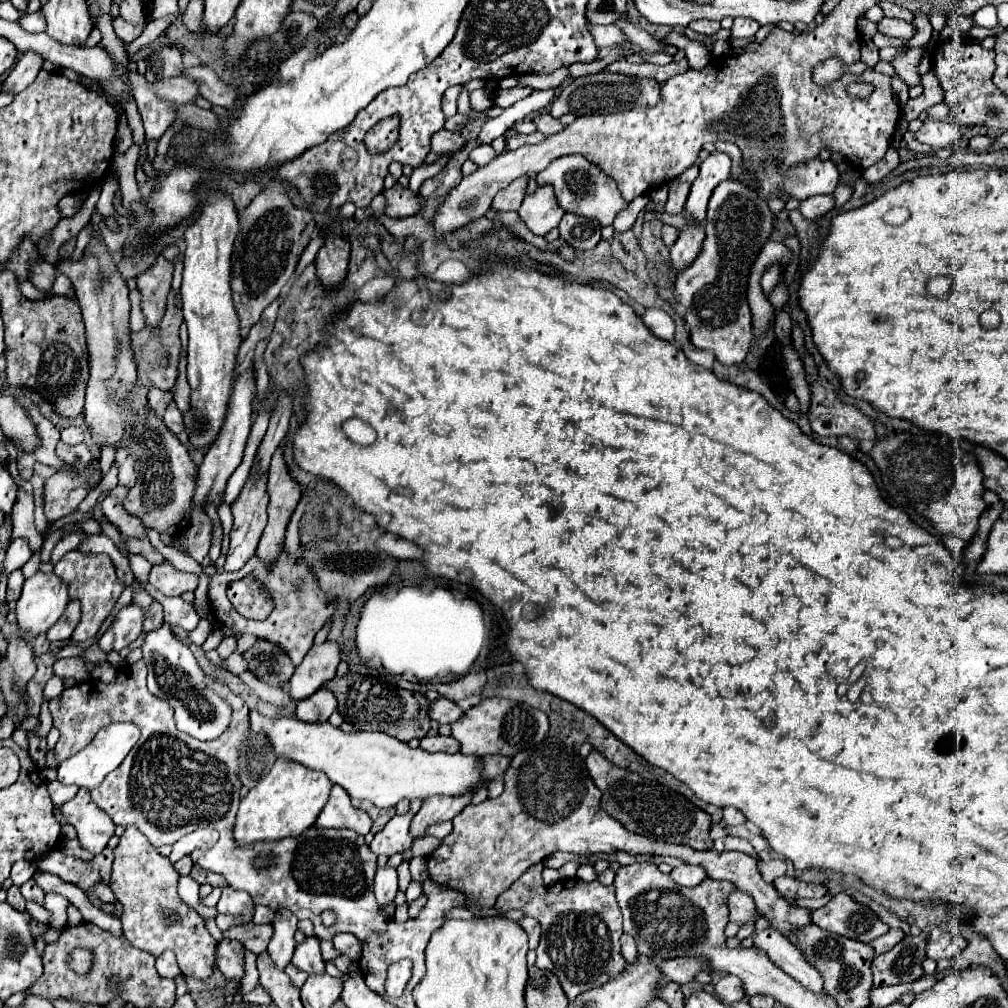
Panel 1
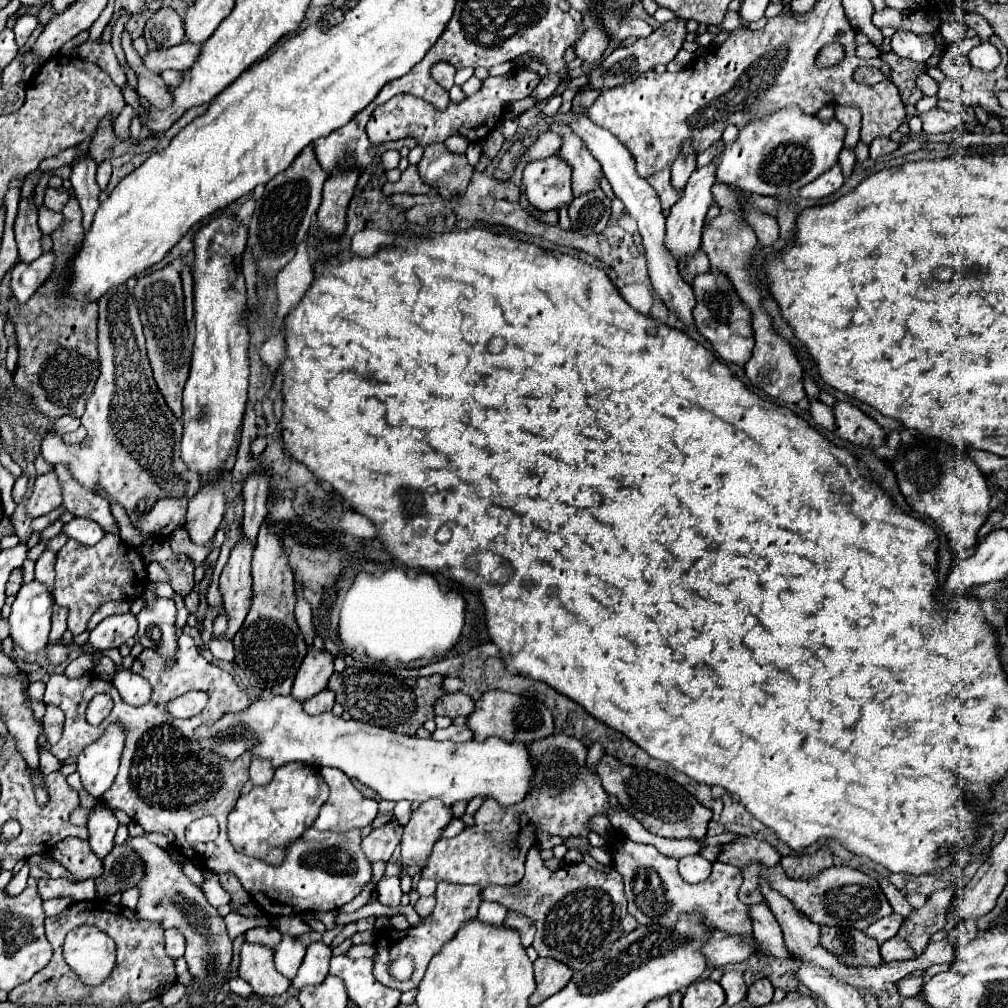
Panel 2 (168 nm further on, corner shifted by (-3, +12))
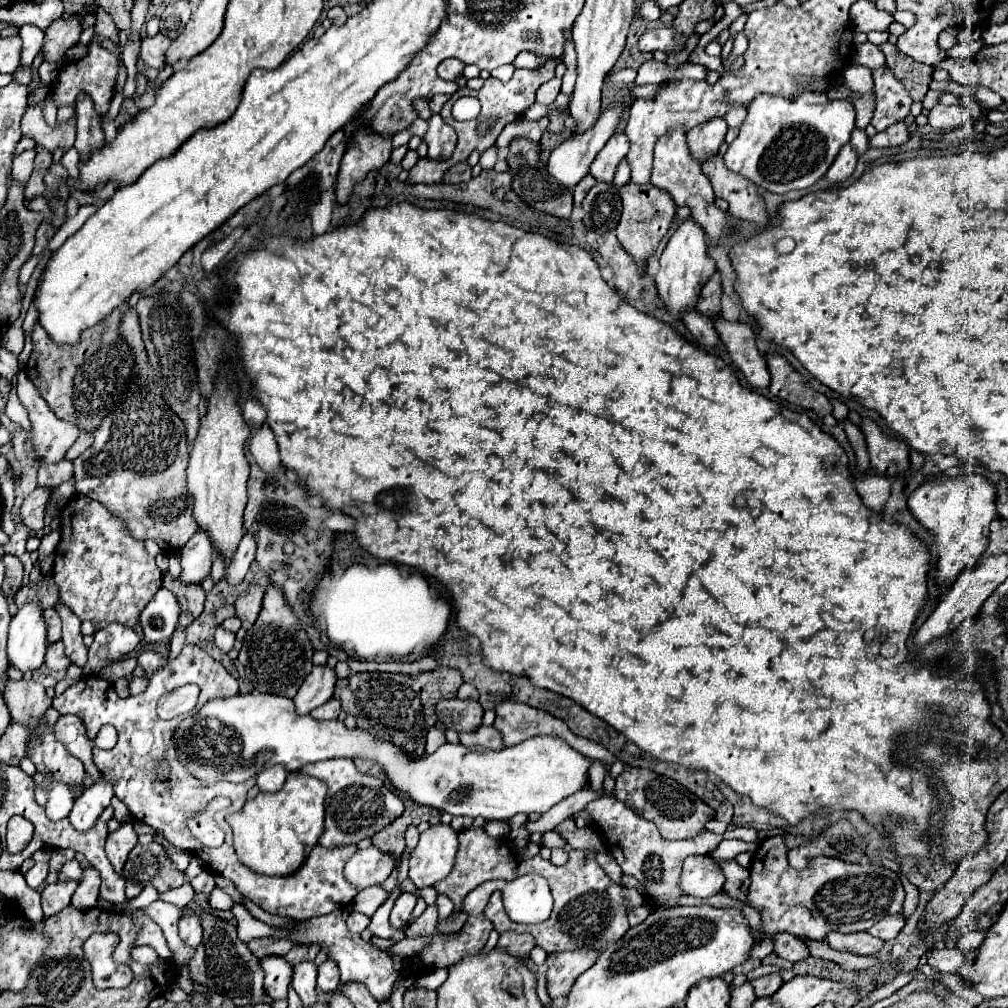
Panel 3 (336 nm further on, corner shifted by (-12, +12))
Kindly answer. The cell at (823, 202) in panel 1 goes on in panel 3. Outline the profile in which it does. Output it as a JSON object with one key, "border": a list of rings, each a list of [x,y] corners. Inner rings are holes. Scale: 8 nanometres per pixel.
{"border":[[[846,143],[838,157],[834,159],[834,163],[830,165],[826,177],[832,181],[832,183],[840,183],[840,181],[846,181],[852,173],[854,173],[854,167],[856,167],[856,161],[858,161],[858,153],[852,149],[850,143]]]}

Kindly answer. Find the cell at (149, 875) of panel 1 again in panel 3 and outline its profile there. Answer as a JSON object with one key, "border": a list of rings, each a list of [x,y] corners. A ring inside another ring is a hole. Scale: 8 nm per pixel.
{"border":[[[198,893],[194,901],[188,905],[188,913],[198,913],[202,917],[202,927],[204,927],[204,939],[196,947],[194,957],[190,959],[190,973],[192,979],[198,981],[200,985],[206,985],[214,989],[214,993],[224,995],[232,999],[236,1005],[256,1005],[262,1003],[264,997],[264,971],[260,969],[260,961],[250,953],[246,943],[242,943],[236,935],[236,927],[228,925],[224,919],[204,913],[200,905],[204,905],[208,899],[206,895]]]}

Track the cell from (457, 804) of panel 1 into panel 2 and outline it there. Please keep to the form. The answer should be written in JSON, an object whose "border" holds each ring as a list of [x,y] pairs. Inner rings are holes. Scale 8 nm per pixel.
{"border":[[[435,799],[421,803],[419,809],[413,811],[409,823],[403,827],[401,841],[401,867],[405,873],[415,875],[423,871],[433,843],[439,839],[443,827],[451,821],[451,817],[451,807]]]}

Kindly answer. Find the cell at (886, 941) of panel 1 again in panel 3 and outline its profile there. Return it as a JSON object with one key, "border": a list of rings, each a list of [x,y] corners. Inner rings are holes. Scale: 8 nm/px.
{"border":[[[902,913],[900,915],[888,915],[882,921],[878,921],[876,925],[872,925],[872,929],[868,929],[868,933],[882,939],[882,941],[888,941],[888,939],[894,939],[902,927],[904,927]]]}

